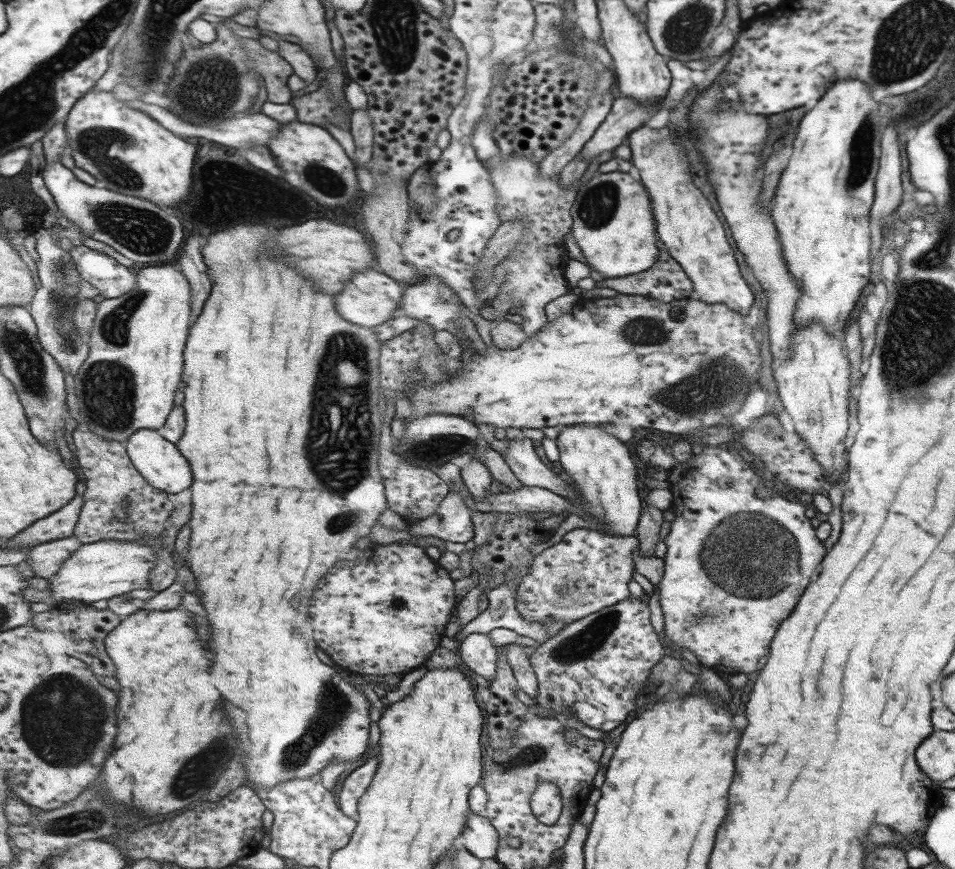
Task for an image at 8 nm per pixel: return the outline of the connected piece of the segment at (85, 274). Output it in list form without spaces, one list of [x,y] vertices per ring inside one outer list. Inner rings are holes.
[[[76,246],[71,249],[71,252],[82,277],[98,288],[106,299],[120,298],[131,294],[139,287],[136,272],[120,264],[116,258],[84,246]]]

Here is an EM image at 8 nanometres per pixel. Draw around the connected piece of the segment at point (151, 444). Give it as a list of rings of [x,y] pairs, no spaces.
[[[152,428],[139,430],[127,440],[126,445],[136,468],[146,476],[151,486],[175,497],[194,484],[194,472],[190,460],[180,450],[179,445],[168,440],[164,434],[160,434],[160,430],[152,430]]]

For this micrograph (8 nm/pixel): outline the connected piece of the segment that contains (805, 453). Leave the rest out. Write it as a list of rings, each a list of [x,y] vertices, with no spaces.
[[[772,411],[762,415],[752,422],[752,426],[744,429],[746,432],[742,436],[742,442],[746,444],[748,452],[754,452],[756,456],[764,458],[764,464],[768,470],[778,478],[776,482],[784,483],[785,486],[810,490],[812,494],[820,493],[824,486],[829,486],[830,482],[824,478],[824,468],[808,448],[808,444],[800,438],[796,431],[788,433],[782,426],[783,420]]]

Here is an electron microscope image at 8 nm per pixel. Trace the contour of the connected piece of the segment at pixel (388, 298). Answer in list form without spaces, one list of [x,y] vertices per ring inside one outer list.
[[[368,269],[356,272],[354,279],[347,283],[346,289],[339,295],[336,295],[336,302],[340,314],[350,320],[354,324],[359,324],[361,327],[374,328],[392,318],[399,310],[400,303],[403,302],[404,289],[386,273],[376,272],[376,270]]]

